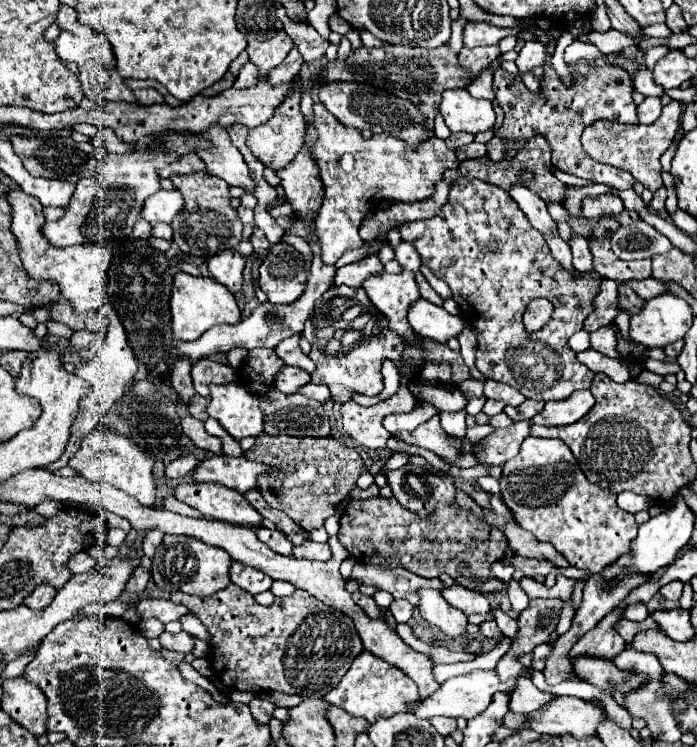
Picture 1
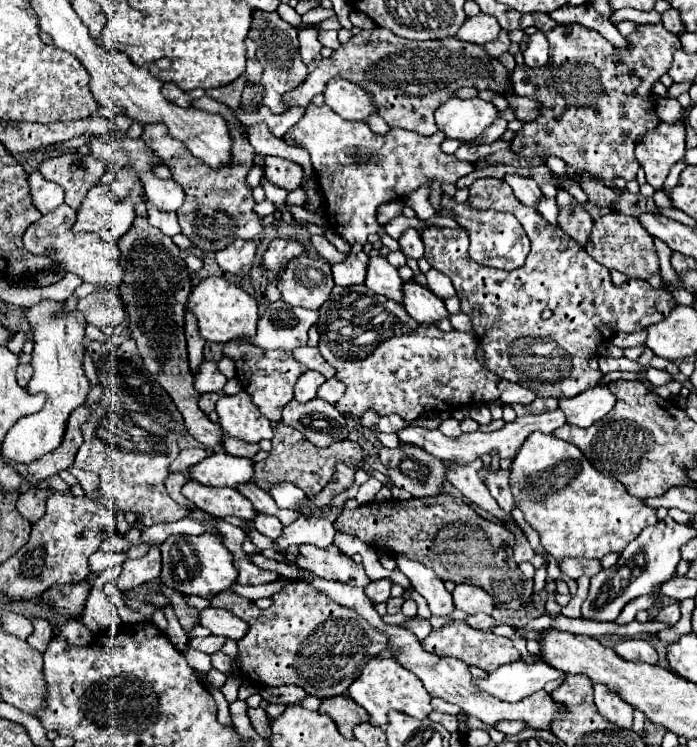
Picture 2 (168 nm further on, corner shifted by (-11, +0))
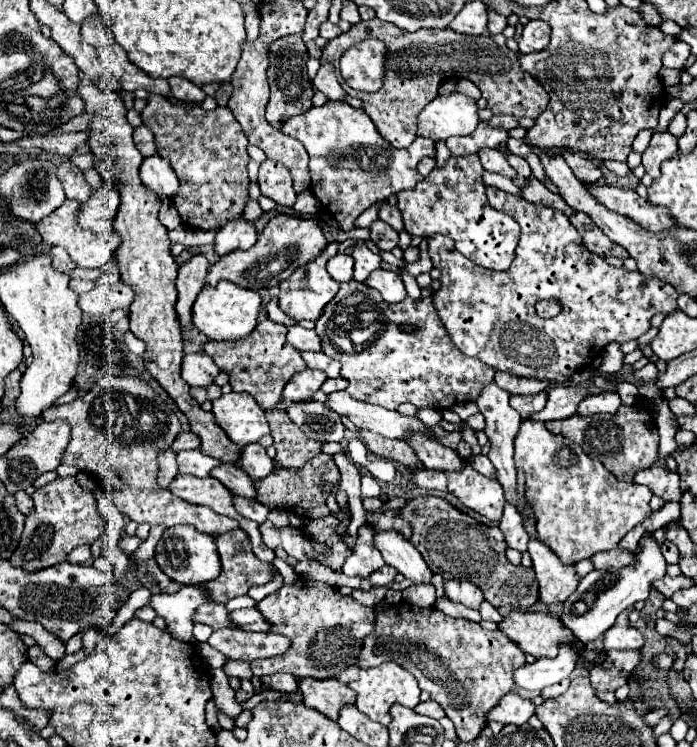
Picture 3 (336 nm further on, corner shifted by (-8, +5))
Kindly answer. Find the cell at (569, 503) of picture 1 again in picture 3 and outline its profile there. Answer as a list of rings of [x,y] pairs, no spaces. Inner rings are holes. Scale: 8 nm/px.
[[[523,420],[515,436],[515,468],[525,474],[525,498],[533,508],[537,520],[537,532],[543,544],[547,544],[563,564],[575,564],[589,558],[595,552],[617,548],[619,540],[635,526],[651,518],[653,510],[649,500],[653,492],[639,484],[627,484],[607,472],[597,460],[591,460],[573,440],[551,434],[543,422]]]

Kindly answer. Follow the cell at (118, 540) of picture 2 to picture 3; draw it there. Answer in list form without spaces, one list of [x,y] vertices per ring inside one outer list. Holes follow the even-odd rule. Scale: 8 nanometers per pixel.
[[[81,545],[73,549],[67,555],[67,561],[71,563],[82,563],[92,557],[91,547],[89,545]]]

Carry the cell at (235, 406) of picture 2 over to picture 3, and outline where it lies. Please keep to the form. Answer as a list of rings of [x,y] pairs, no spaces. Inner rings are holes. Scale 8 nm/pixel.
[[[231,392],[213,400],[213,414],[229,440],[237,446],[259,442],[261,436],[269,434],[265,412],[247,392]]]

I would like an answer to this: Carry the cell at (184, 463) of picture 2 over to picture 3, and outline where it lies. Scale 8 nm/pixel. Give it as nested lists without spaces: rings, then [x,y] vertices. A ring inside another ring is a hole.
[[[181,432],[171,448],[173,448],[173,452],[181,452],[181,450],[193,450],[199,446],[201,446],[199,436],[195,436],[193,432]]]

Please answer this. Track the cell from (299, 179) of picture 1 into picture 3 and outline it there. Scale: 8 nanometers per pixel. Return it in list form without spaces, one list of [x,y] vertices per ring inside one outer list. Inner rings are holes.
[[[299,324],[287,326],[287,340],[291,346],[299,348],[299,350],[321,350],[321,342],[319,336],[315,334],[315,330],[307,330]]]

